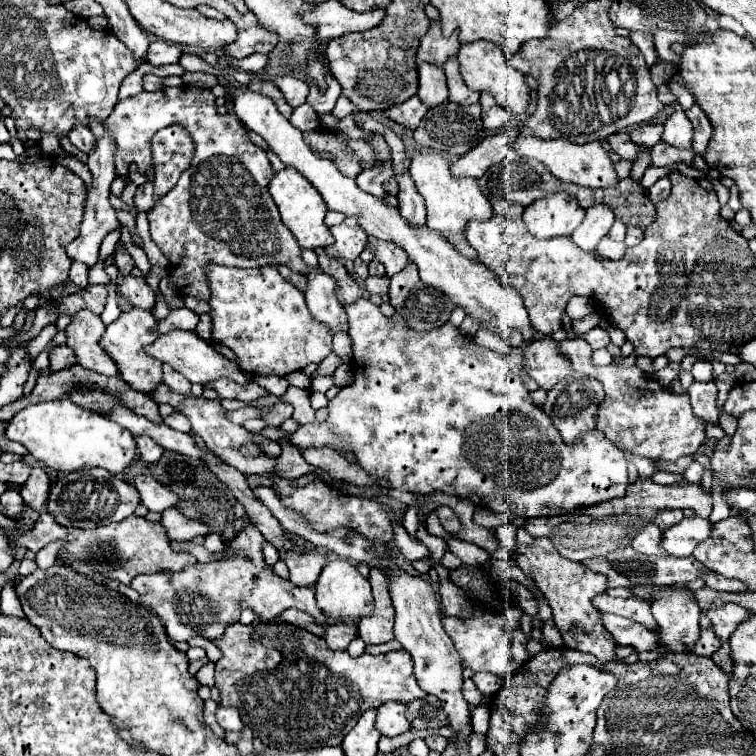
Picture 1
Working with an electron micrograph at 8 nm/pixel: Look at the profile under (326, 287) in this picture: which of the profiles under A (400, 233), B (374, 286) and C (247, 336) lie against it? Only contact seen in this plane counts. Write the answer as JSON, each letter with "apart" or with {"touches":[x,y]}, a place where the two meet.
{"A":"apart","B":"apart","C":{"touches":[314,318]}}

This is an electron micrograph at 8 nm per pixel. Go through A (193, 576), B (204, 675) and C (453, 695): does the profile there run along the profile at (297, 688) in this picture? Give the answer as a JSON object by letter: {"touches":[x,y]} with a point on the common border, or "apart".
{"A":{"touches":[225,629]},"B":{"touches":[214,674]},"C":{"touches":[413,671]}}

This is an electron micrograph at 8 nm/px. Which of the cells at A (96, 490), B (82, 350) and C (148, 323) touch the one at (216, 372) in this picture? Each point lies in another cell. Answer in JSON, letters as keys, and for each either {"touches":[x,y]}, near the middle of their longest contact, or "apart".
{"A":"apart","B":"apart","C":{"touches":[149,353]}}

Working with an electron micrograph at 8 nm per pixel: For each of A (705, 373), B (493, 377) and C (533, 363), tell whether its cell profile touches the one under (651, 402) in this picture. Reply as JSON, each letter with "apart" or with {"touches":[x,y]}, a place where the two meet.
{"A":"apart","B":{"touches":[609,439]},"C":{"touches":[566,357]}}

